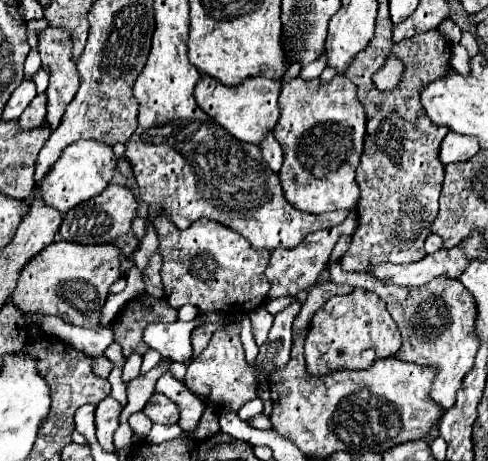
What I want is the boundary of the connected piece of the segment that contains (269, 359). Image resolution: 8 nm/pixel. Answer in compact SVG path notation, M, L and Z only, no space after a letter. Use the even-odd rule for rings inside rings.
M294 302L274 316L274 324L270 328L268 340L260 346L258 352L258 366L264 366L266 374L288 362L292 348L292 322L298 316L298 310L300 304Z

